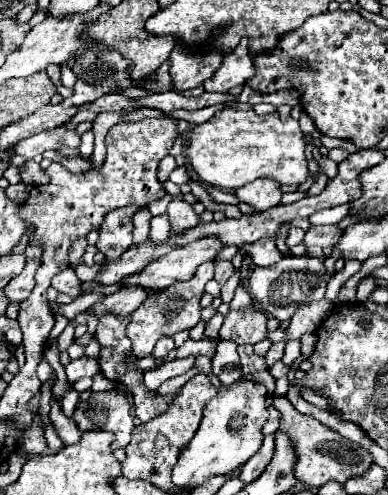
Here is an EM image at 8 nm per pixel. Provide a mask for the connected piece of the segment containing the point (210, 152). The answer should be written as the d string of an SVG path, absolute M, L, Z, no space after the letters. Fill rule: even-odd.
M222 110L216 112L208 122L192 128L186 142L186 158L200 180L218 186L222 190L236 190L256 178L272 178L278 184L302 184L308 178L308 162L304 156L304 134L298 128L298 120L288 116L280 120L280 114L256 116L252 110Z

